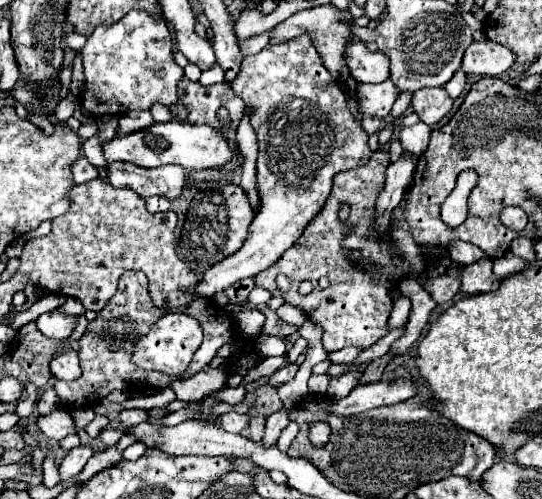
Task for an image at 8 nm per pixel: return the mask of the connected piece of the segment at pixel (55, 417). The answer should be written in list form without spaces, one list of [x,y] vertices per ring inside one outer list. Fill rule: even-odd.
[[[53,410],[51,414],[45,414],[45,416],[39,416],[37,418],[37,426],[39,430],[51,438],[51,440],[63,440],[65,436],[69,434],[77,434],[77,428],[75,428],[75,420],[73,416],[67,412],[67,410]]]

